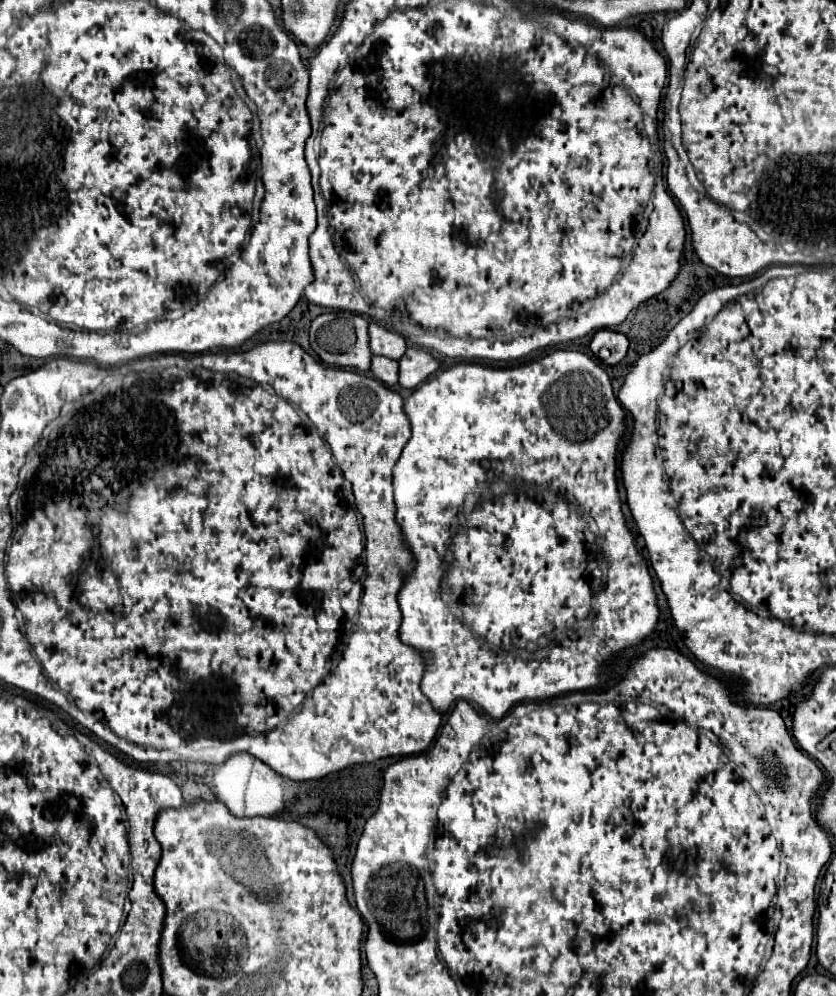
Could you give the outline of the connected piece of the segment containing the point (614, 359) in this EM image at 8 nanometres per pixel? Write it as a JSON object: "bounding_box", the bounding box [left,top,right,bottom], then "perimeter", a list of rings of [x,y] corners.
{"bounding_box":[591,329,629,365],"perimeter":[[[601,329],[593,335],[593,341],[591,341],[591,351],[597,355],[601,347],[607,347],[611,351],[609,359],[605,361],[607,365],[617,365],[625,355],[627,355],[627,349],[629,349],[629,339],[619,333],[619,331],[613,331],[613,329]]]}

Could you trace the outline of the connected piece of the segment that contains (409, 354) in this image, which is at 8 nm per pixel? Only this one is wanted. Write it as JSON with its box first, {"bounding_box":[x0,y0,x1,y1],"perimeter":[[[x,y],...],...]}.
{"bounding_box":[399,347,441,389],"perimeter":[[[409,347],[405,355],[399,359],[399,385],[415,389],[439,367],[441,363],[429,351],[421,347]]]}

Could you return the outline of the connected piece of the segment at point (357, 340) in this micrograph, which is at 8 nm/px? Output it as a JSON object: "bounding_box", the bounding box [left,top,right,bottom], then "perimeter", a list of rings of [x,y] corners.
{"bounding_box":[309,311,373,371],"perimeter":[[[351,311],[323,313],[311,323],[309,337],[311,337],[313,351],[323,363],[357,369],[357,371],[369,371],[373,353],[369,351],[369,319],[365,319],[363,315]]]}

